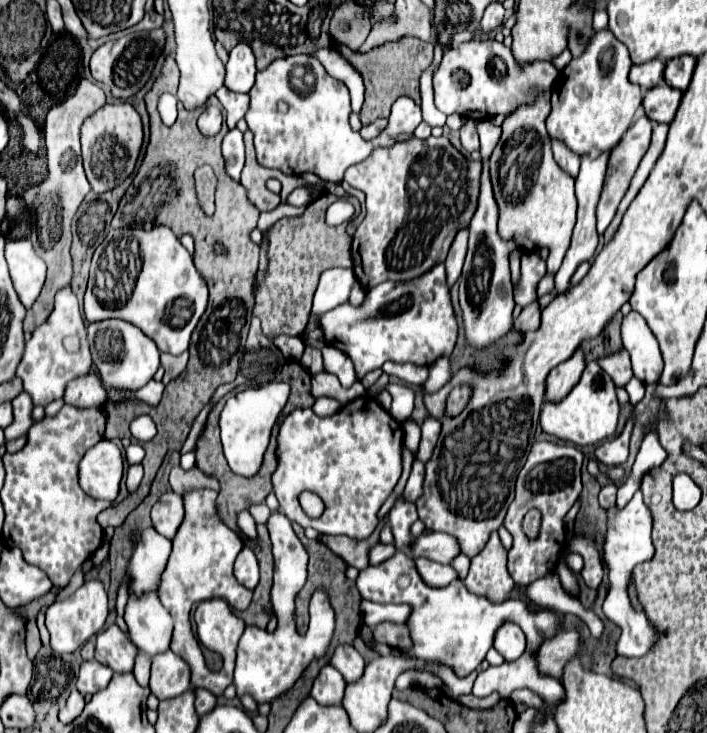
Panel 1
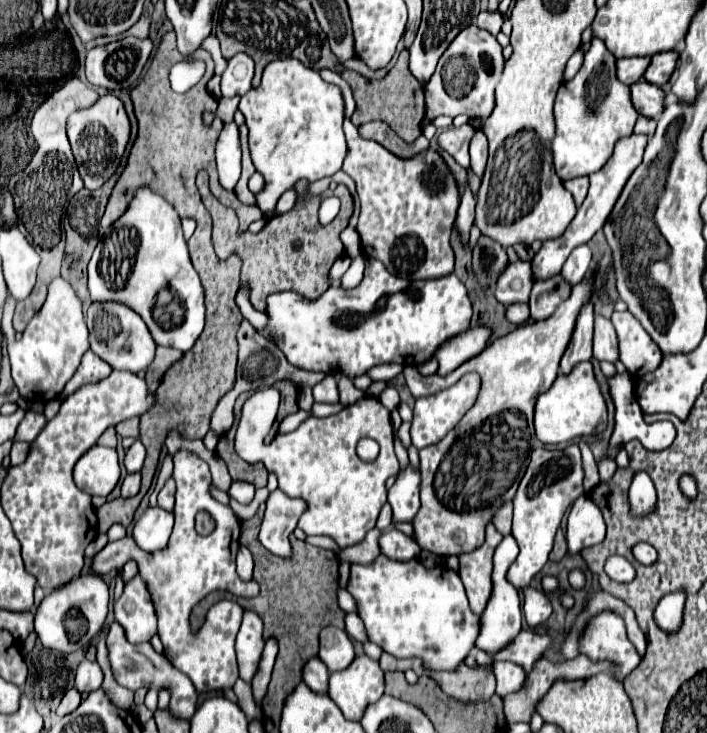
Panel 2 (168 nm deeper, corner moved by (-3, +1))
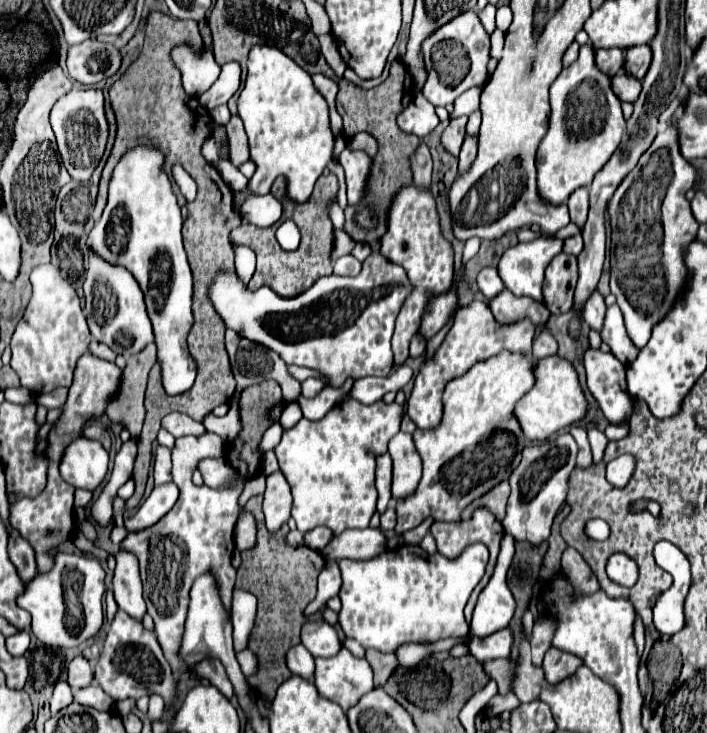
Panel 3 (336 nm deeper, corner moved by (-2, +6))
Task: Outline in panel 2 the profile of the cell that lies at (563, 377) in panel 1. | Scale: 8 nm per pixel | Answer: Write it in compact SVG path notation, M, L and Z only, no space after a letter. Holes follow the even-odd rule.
M585 303L577 315L577 323L571 335L571 341L561 357L561 371L571 371L573 363L591 359L591 343L593 343L593 303Z

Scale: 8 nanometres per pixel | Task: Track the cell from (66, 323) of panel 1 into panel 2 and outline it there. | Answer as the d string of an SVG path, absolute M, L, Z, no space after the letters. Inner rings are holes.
M57 277L49 283L47 299L37 315L27 323L23 337L9 343L11 373L21 397L29 401L51 401L59 397L89 348L89 331L81 311L81 301L73 287L65 279Z

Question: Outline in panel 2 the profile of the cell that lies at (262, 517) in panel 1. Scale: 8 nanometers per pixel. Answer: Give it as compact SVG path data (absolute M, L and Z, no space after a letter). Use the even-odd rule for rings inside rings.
M231 481L231 487L227 491L227 495L239 503L249 503L253 499L253 493L255 493L255 487L245 481Z

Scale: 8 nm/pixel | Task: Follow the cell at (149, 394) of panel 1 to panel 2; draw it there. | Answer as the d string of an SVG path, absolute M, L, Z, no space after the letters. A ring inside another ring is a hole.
M113 371L97 383L85 383L63 399L59 413L47 421L45 429L33 441L27 461L11 467L7 473L1 485L1 507L21 543L25 569L37 579L45 593L65 585L81 573L83 551L97 535L91 495L85 495L73 483L77 459L95 445L107 427L137 417L151 405L153 393L147 391L141 377L129 371Z

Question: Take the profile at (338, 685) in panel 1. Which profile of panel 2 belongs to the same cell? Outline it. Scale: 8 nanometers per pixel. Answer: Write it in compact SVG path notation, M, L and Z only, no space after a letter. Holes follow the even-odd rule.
M311 657L305 665L303 665L303 681L307 683L307 687L311 687L315 693L327 693L327 685L329 685L329 671L325 667L325 663L321 663L319 657Z

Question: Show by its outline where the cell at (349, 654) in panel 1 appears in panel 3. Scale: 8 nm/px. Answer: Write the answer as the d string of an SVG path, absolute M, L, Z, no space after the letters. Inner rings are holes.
M324 620L304 624L302 644L316 658L332 658L342 648L342 642L338 638L336 628L332 624L328 624L328 622L324 622Z

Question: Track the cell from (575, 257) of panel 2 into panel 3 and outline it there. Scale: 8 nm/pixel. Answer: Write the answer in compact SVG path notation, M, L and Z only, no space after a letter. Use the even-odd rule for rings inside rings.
M576 234L576 236L564 240L564 254L578 256L578 252L580 252L582 248L584 248L584 244L582 244L582 236L580 236L580 234Z

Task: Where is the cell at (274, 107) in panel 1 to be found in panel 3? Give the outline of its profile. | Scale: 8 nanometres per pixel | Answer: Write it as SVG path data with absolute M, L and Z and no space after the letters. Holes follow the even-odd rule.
M254 46L248 56L246 84L238 98L238 114L250 140L250 160L256 164L256 172L248 186L236 192L236 204L242 206L248 196L270 194L278 176L288 178L288 196L292 200L306 202L314 182L332 160L336 142L330 128L328 104L316 90L312 76L282 50L274 46Z

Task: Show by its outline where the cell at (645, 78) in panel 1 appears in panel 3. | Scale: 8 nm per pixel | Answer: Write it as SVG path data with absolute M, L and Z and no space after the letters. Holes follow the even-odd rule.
M620 48L596 50L596 64L604 74L616 76L616 74L624 72L624 50L620 50Z

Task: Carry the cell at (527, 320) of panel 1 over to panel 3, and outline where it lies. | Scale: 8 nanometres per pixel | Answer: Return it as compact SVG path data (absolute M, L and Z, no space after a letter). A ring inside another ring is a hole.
M562 252L548 264L542 296L550 314L566 314L572 308L576 280L578 280L578 266L574 256Z

